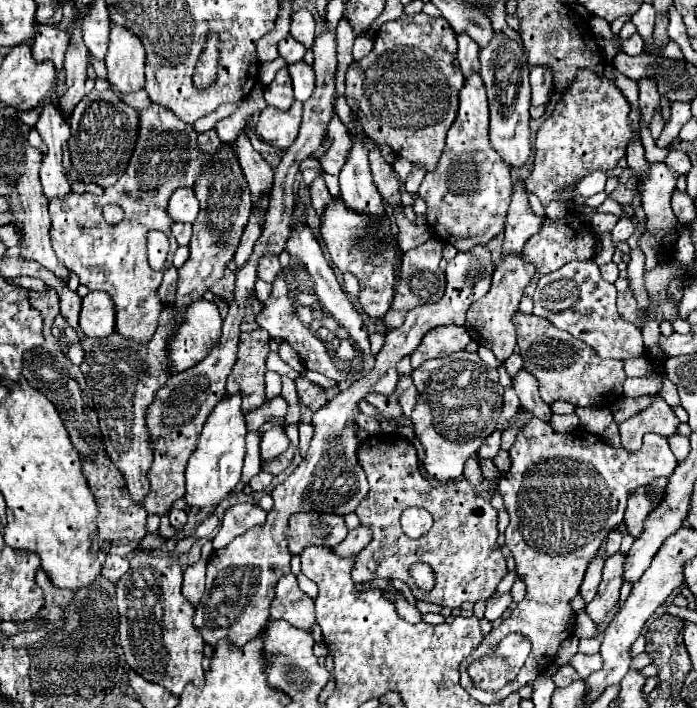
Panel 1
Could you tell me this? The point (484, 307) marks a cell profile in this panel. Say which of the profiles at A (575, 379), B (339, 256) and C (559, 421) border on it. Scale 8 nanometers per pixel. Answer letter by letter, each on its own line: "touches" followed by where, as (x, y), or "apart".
A: touches (515, 329)
B: apart
C: apart

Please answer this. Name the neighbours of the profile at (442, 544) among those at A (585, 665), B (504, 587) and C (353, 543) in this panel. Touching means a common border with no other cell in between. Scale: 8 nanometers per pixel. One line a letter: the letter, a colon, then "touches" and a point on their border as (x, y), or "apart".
A: apart
B: touches (499, 583)
C: touches (371, 538)

